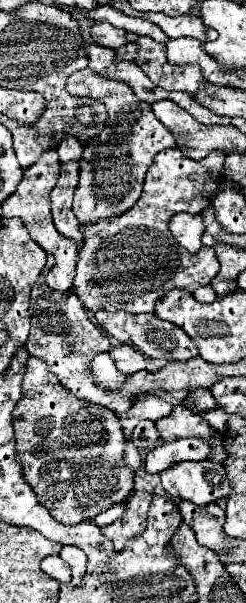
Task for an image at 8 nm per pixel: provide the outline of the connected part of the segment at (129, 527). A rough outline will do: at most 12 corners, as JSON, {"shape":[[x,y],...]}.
{"shape":[[133,493],[133,507],[101,533],[123,549],[147,527],[153,493]]}

